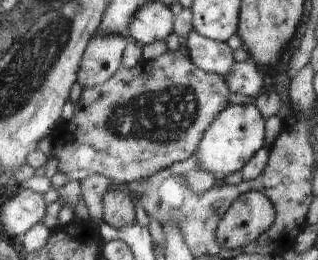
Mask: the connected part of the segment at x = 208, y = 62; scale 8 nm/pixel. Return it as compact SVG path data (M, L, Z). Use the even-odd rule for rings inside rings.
M193 29L187 37L187 54L201 70L220 74L223 78L230 73L236 61L233 50L226 44L201 36Z

